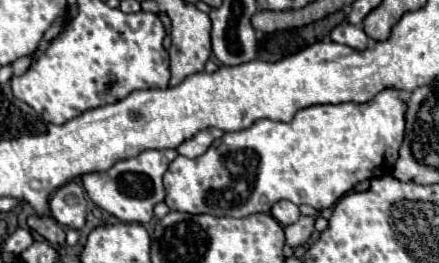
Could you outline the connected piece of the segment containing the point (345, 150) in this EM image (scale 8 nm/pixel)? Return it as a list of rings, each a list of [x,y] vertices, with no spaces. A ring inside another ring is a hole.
[[[383,90],[365,104],[343,102],[309,106],[299,110],[291,124],[259,120],[251,128],[239,132],[227,132],[223,138],[215,140],[211,148],[199,158],[177,156],[169,170],[165,172],[167,198],[165,204],[171,210],[187,214],[207,214],[245,218],[255,212],[269,212],[279,200],[289,200],[297,206],[309,204],[315,210],[325,210],[333,206],[339,198],[355,188],[355,182],[369,180],[373,176],[385,176],[393,170],[399,146],[403,142],[405,130],[405,104],[399,100],[397,90]]]

